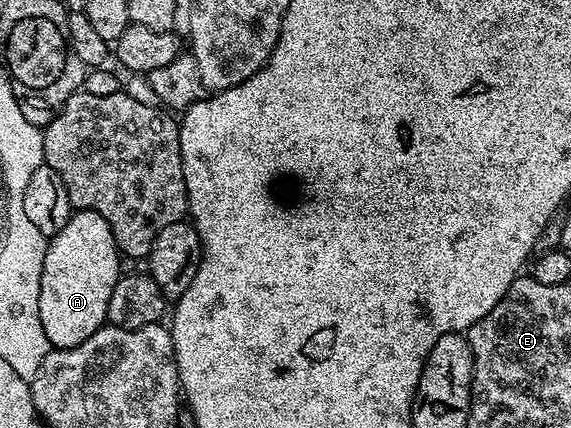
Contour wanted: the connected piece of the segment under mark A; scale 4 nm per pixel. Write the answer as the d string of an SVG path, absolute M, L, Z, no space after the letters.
M93 209L76 210L63 231L48 238L39 287L39 323L43 323L43 335L52 348L79 347L106 324L107 303L111 303L111 291L123 273L120 260L107 219Z

